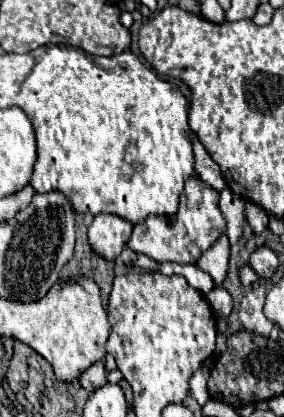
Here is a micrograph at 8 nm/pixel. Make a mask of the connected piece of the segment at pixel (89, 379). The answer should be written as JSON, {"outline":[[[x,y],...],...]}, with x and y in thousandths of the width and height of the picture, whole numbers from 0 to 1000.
{"outline":[[[335,868],[327,878],[313,878],[285,902],[278,902],[278,921],[306,935],[306,940],[327,940],[356,926],[377,921],[377,906],[370,906],[370,878],[363,868]]]}

